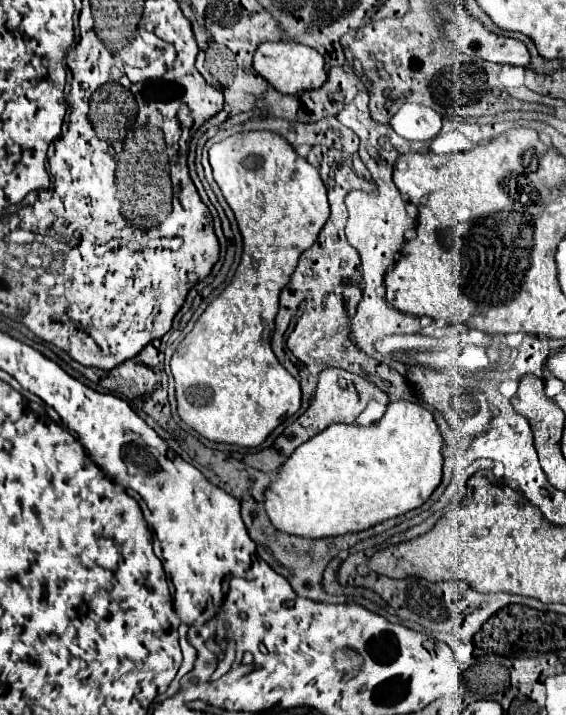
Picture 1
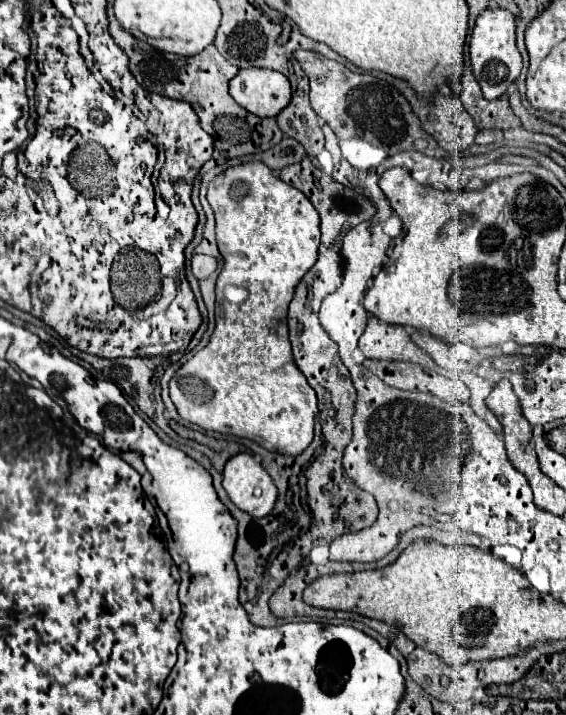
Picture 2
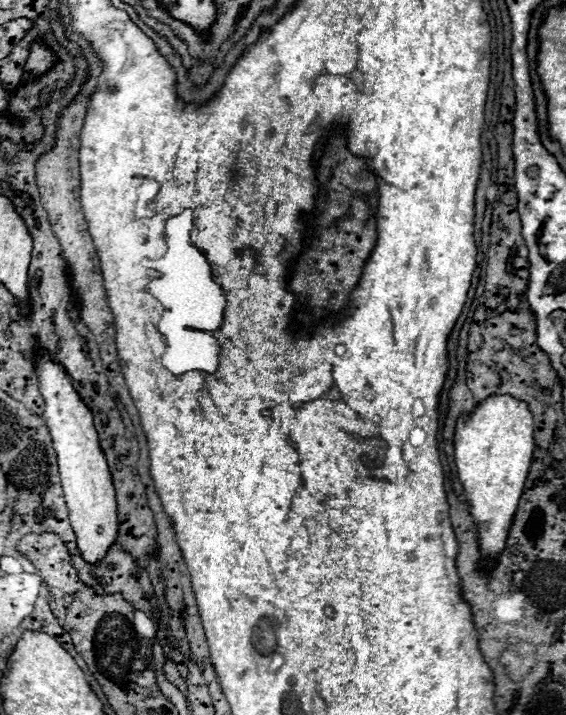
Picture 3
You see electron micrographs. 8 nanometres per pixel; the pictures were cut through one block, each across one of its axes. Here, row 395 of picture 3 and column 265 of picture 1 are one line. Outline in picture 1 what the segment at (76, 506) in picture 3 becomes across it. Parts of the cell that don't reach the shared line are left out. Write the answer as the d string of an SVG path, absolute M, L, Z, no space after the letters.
M286 40L262 42L254 54L254 68L282 94L320 88L326 82L326 66L322 54L318 54L314 48L304 46L300 42L286 42Z

